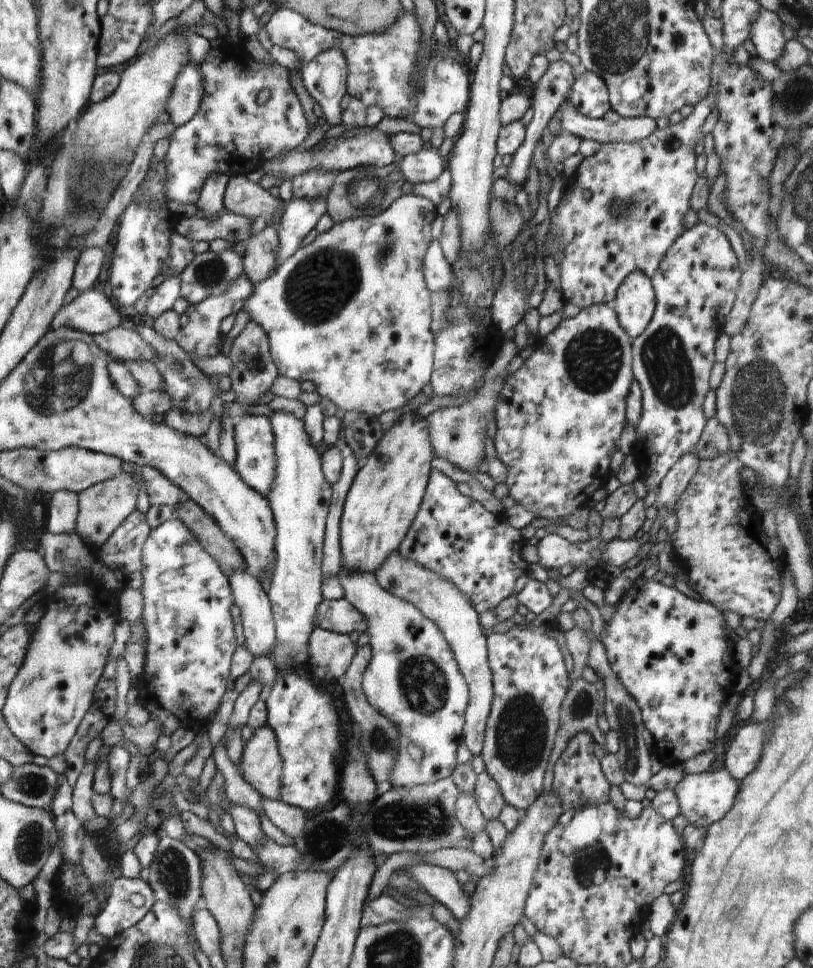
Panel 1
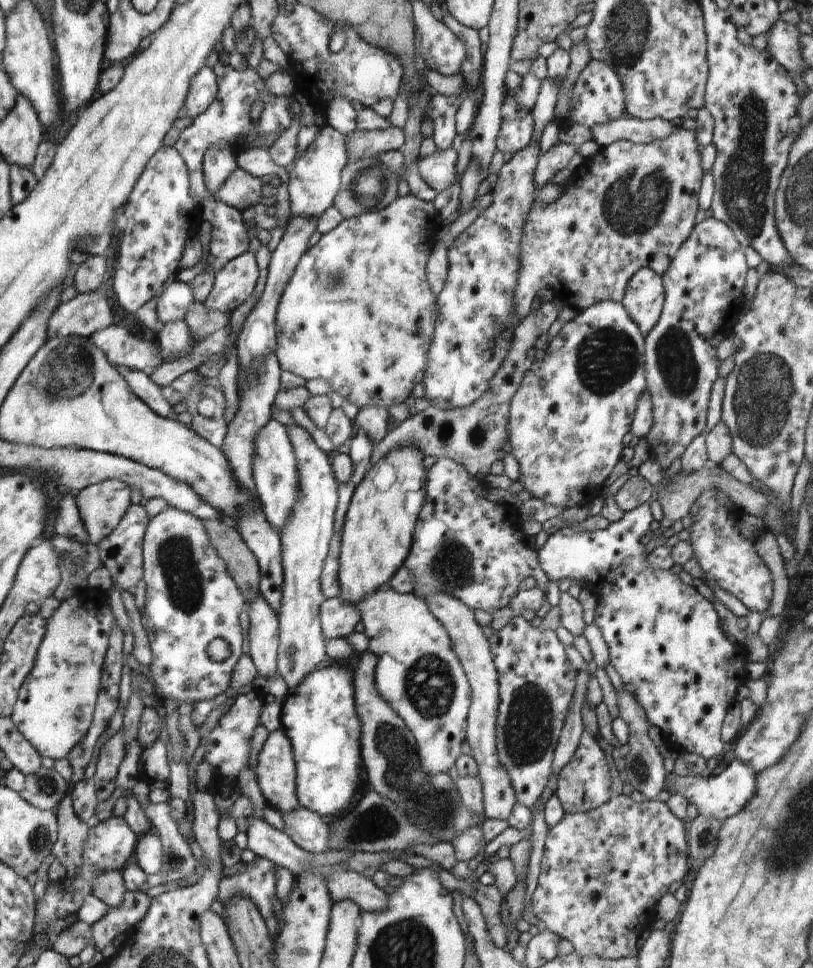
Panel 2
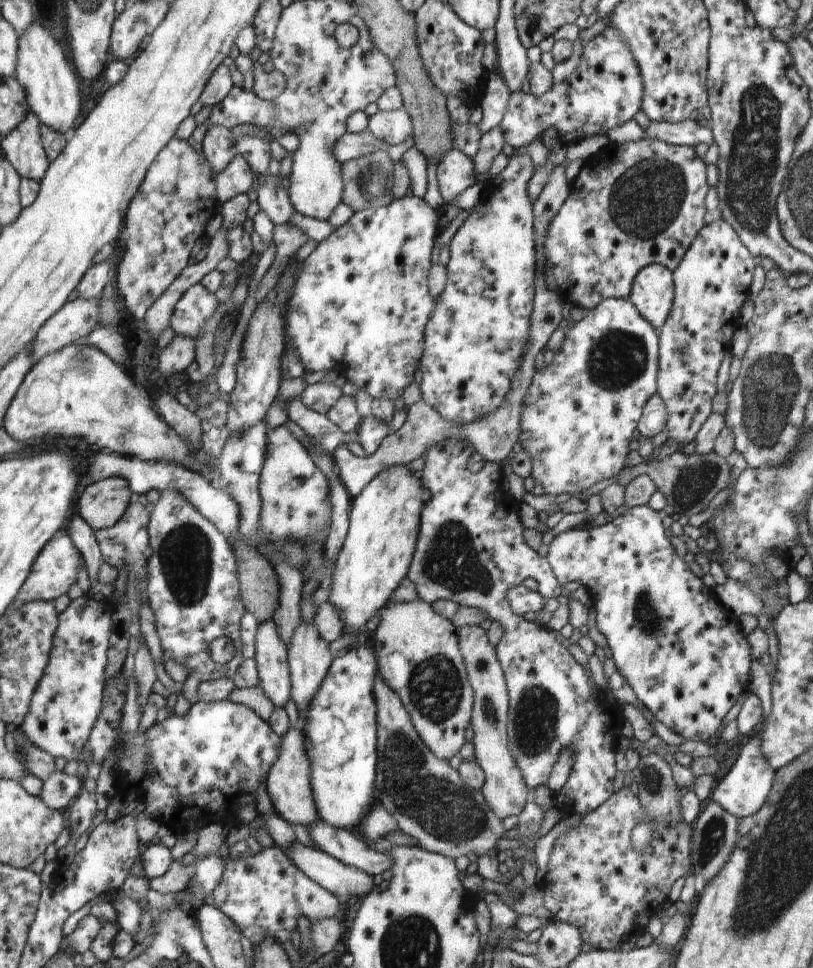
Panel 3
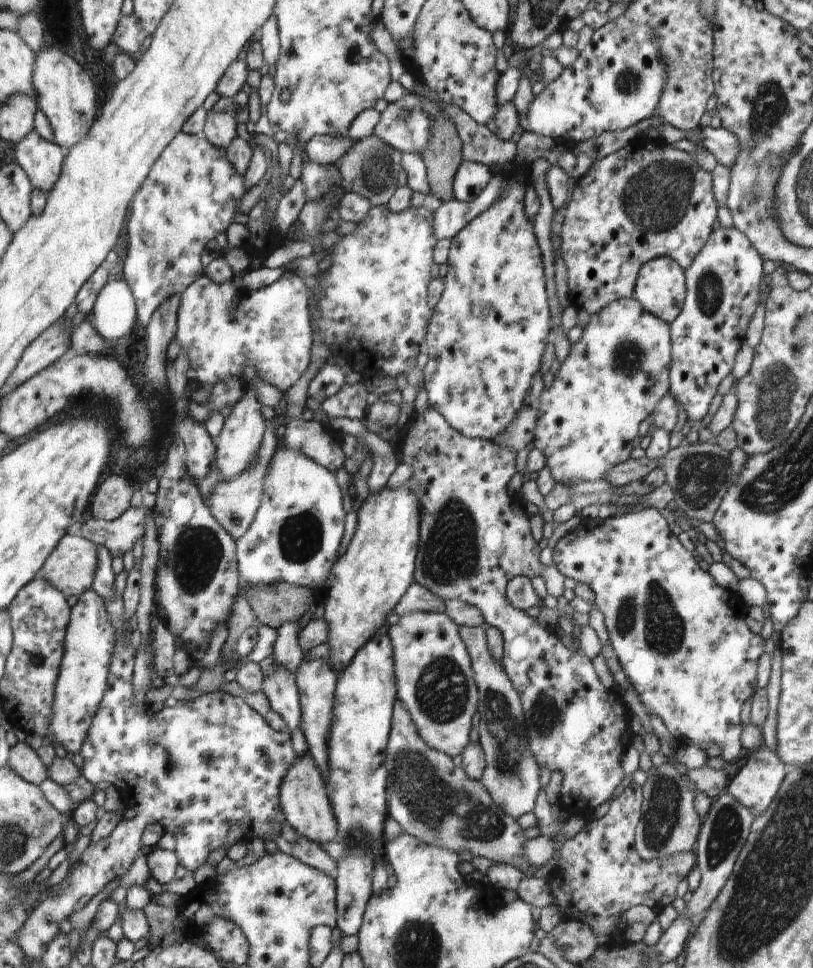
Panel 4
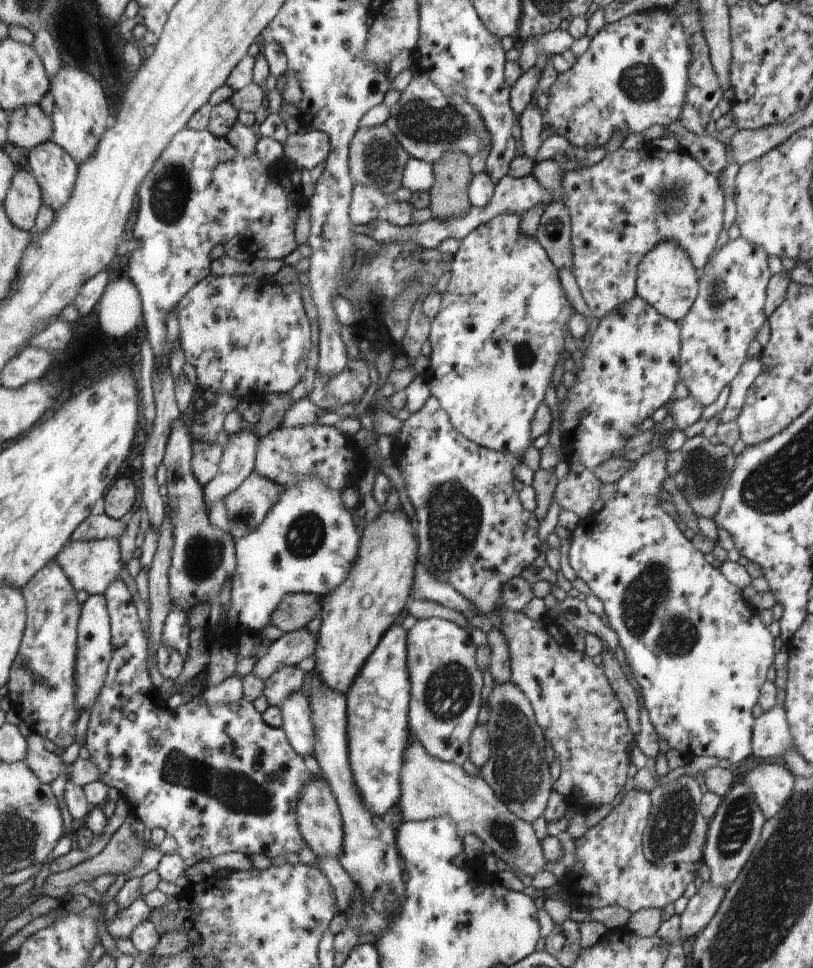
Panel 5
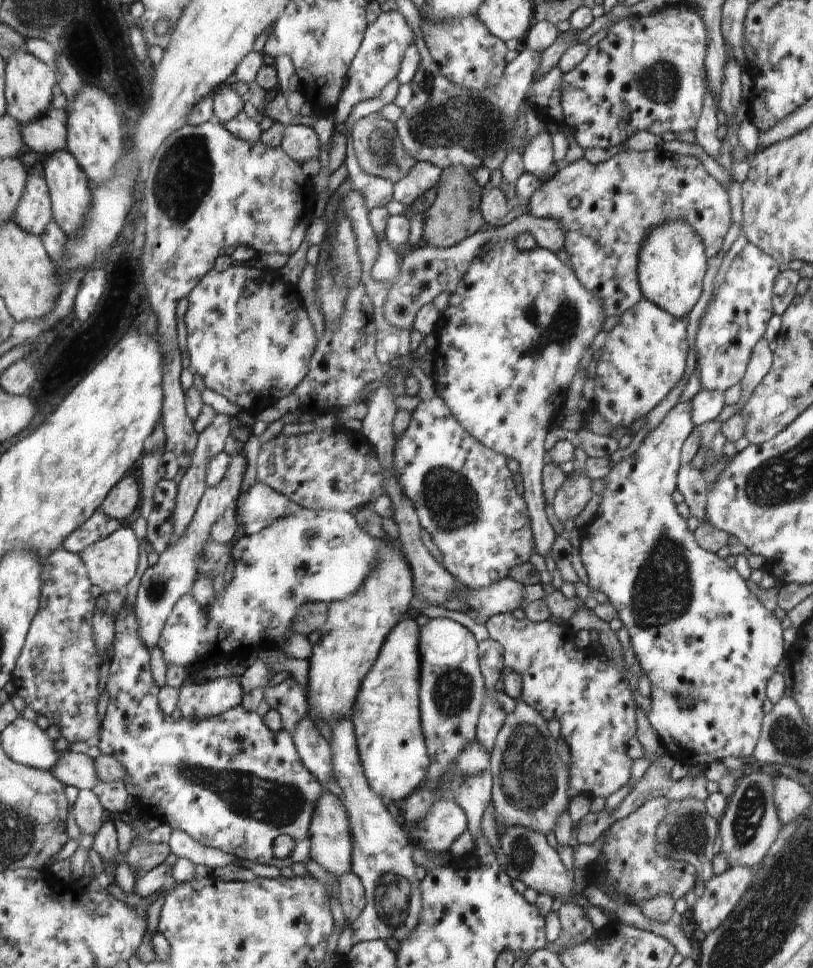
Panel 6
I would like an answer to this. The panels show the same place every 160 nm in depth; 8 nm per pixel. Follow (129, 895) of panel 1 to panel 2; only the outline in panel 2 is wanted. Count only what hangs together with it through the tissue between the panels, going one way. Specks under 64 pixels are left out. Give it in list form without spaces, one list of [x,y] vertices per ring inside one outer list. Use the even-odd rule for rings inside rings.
[[[145,888],[135,891],[126,891],[122,902],[108,912],[91,926],[95,948],[102,951],[105,946],[122,934],[128,934],[135,924],[138,924],[146,916],[152,899],[146,893]]]

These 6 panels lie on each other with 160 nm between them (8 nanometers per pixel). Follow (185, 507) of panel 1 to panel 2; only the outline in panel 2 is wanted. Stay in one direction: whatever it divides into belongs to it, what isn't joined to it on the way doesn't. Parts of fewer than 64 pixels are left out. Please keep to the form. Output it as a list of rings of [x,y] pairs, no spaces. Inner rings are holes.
[[[206,519],[202,522],[212,546],[250,602],[256,595],[260,595],[260,569],[256,557],[230,523],[218,519]]]

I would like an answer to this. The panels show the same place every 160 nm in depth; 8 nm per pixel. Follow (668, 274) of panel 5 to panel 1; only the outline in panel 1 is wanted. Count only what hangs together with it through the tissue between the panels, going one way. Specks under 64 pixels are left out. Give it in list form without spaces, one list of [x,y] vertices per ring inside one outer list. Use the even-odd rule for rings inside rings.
[[[632,272],[618,288],[612,307],[628,338],[634,341],[654,316],[656,292],[652,280],[644,272]]]

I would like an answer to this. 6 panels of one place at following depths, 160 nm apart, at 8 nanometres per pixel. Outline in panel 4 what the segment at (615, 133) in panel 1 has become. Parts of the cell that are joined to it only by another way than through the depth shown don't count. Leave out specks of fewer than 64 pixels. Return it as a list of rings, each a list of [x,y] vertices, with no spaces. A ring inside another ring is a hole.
[[[708,126],[699,129],[702,134],[701,146],[712,152],[719,164],[731,169],[738,158],[738,152],[740,152],[740,144],[738,144],[736,134],[721,127],[714,129]]]

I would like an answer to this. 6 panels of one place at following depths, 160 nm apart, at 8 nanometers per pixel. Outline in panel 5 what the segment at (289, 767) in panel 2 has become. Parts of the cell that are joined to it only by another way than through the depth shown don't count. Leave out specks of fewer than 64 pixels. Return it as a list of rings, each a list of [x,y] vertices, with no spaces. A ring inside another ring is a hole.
[[[312,777],[312,780],[308,780],[308,784],[302,788],[301,797],[296,806],[296,819],[298,820],[304,843],[312,850],[317,858],[330,856],[330,858],[339,859],[342,856],[342,842],[344,842],[342,816],[332,790],[325,779]]]

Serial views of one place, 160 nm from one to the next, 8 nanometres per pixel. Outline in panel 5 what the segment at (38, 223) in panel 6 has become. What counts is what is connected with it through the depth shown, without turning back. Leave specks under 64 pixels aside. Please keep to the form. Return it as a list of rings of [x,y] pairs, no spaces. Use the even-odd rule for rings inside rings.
[[[18,167],[10,192],[3,207],[16,227],[26,232],[35,226],[35,220],[43,206],[42,186],[27,168]]]

